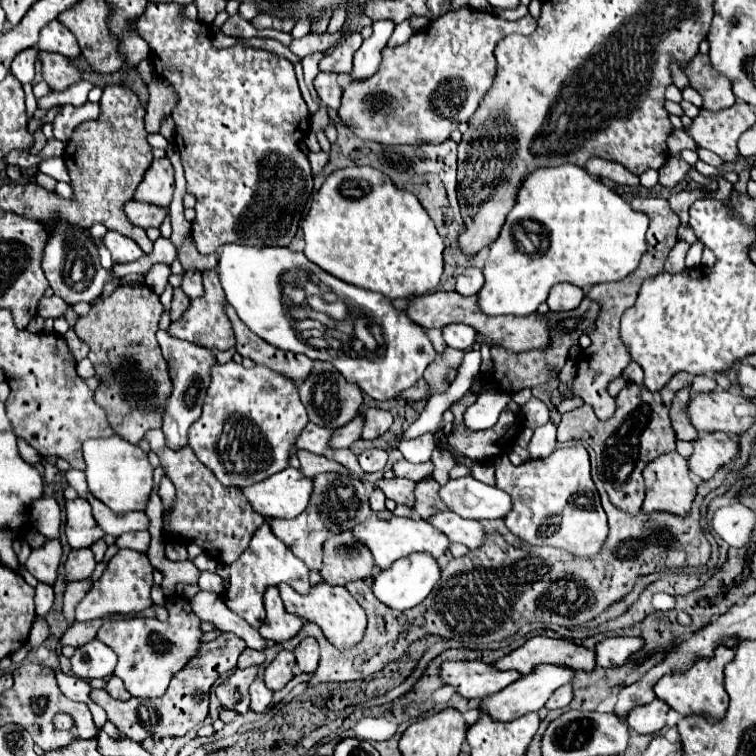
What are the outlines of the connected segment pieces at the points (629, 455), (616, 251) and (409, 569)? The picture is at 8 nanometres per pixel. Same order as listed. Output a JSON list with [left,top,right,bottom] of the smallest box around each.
[[557,371,689,513],[479,165,649,315],[373,553,441,611]]

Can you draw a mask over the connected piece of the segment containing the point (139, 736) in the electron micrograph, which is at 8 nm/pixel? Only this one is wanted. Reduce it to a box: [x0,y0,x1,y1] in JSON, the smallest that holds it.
[89,633,247,743]

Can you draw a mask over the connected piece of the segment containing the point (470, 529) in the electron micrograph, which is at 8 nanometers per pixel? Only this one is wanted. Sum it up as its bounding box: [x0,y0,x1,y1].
[429,511,485,549]

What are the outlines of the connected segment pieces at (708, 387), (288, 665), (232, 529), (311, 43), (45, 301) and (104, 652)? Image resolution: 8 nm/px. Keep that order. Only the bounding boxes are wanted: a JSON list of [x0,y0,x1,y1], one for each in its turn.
[[691,375,717,393],[263,649,295,691],[145,429,265,563],[289,31,341,57],[39,295,71,319],[71,639,115,679]]

